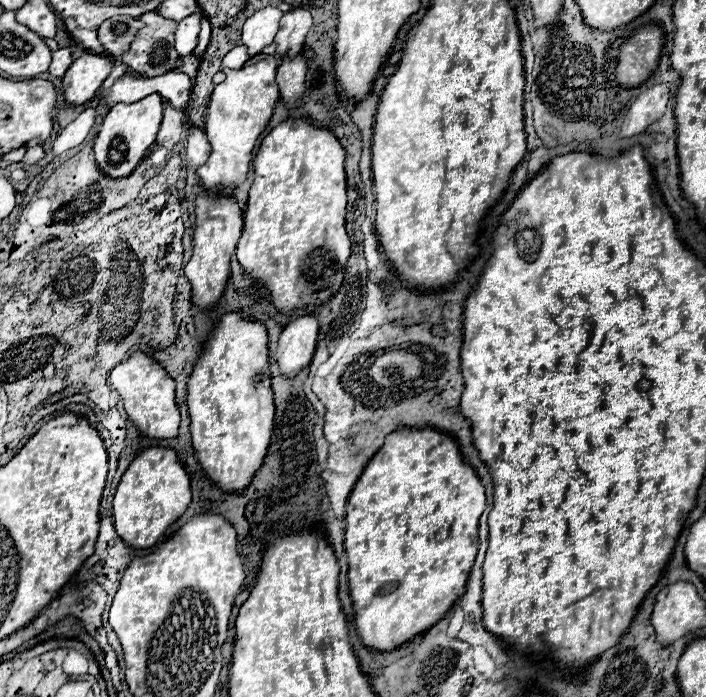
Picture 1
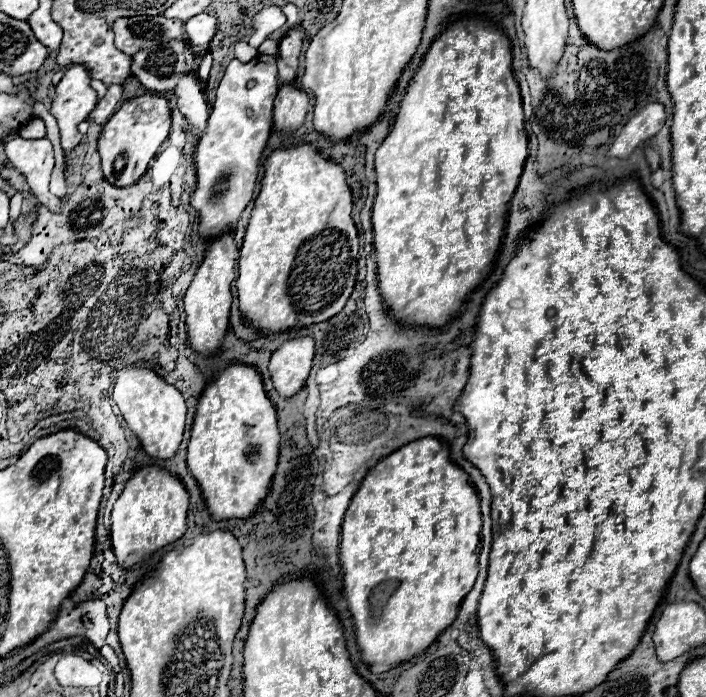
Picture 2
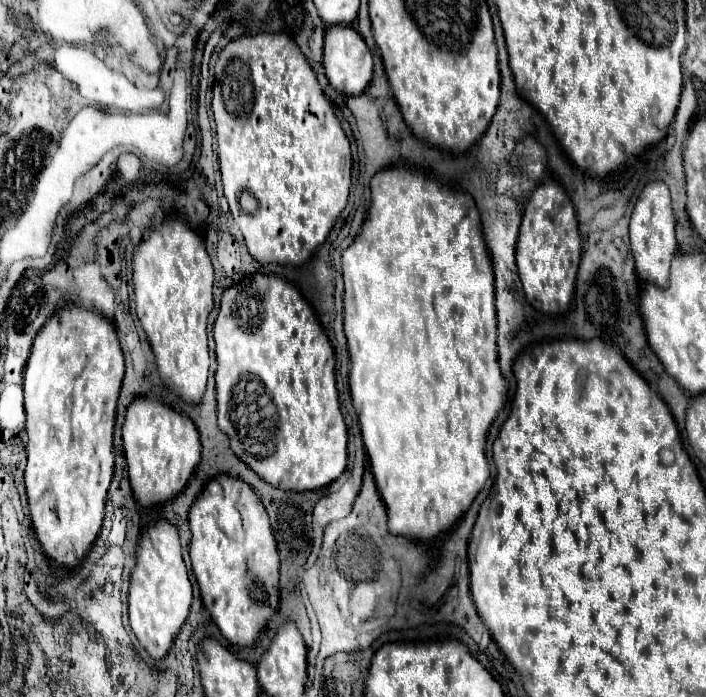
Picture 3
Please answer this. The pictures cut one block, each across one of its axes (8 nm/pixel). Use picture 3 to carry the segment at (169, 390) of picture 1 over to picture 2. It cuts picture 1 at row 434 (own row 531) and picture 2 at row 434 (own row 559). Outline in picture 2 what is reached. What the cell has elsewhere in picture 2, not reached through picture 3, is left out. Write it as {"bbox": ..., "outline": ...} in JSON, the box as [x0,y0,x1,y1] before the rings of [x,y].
{"bbox":[112,368,186,458],"outline":[[[122,368],[116,372],[112,398],[118,404],[128,428],[138,436],[144,452],[152,458],[172,458],[182,442],[186,402],[180,390],[148,368]]]}

